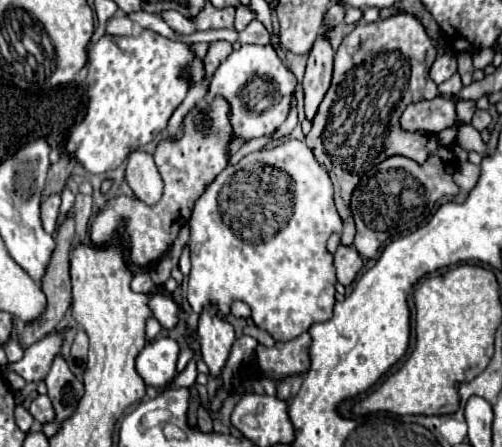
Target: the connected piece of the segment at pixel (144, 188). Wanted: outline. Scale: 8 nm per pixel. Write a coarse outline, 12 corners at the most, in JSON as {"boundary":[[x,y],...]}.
{"boundary":[[133,149],[125,179],[147,205],[161,199],[163,181],[151,153]]}

